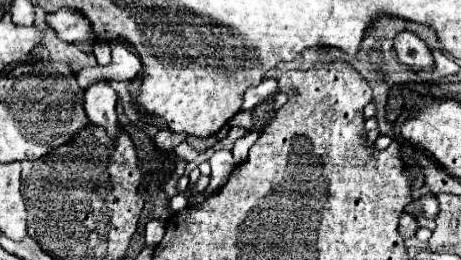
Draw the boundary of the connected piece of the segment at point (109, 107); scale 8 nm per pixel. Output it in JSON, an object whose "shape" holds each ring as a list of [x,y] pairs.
{"shape":[[[98,82],[86,90],[84,108],[92,124],[104,128],[114,140],[118,138],[120,122],[116,116],[116,92],[108,82]]]}

